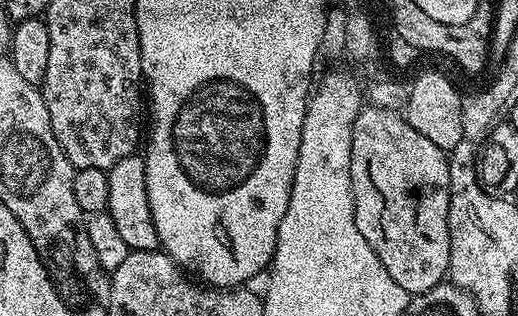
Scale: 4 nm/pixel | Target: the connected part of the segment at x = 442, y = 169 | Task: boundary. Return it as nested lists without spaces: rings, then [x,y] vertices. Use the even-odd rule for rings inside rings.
[[[370,104],[359,110],[358,119],[354,121],[352,128],[350,175],[352,176],[356,228],[360,228],[360,236],[364,236],[364,240],[368,240],[368,244],[372,244],[372,252],[376,252],[376,256],[380,256],[380,264],[384,264],[384,268],[388,268],[388,276],[392,276],[392,280],[396,280],[396,284],[400,284],[400,288],[404,288],[411,296],[423,294],[428,292],[428,288],[439,286],[447,277],[450,269],[450,159],[447,151],[436,148],[436,144],[432,144],[432,140],[420,136],[420,132],[416,132],[416,128],[412,128],[412,124],[408,124],[397,109]]]

